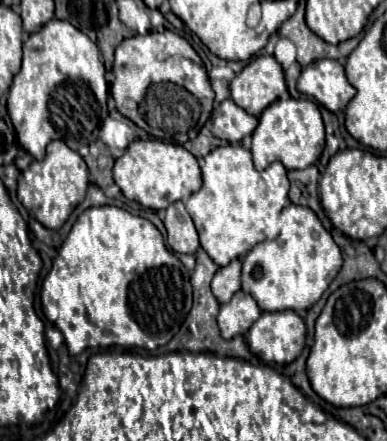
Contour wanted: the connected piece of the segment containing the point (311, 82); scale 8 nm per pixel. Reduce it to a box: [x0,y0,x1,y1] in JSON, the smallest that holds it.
[298,60,356,112]

